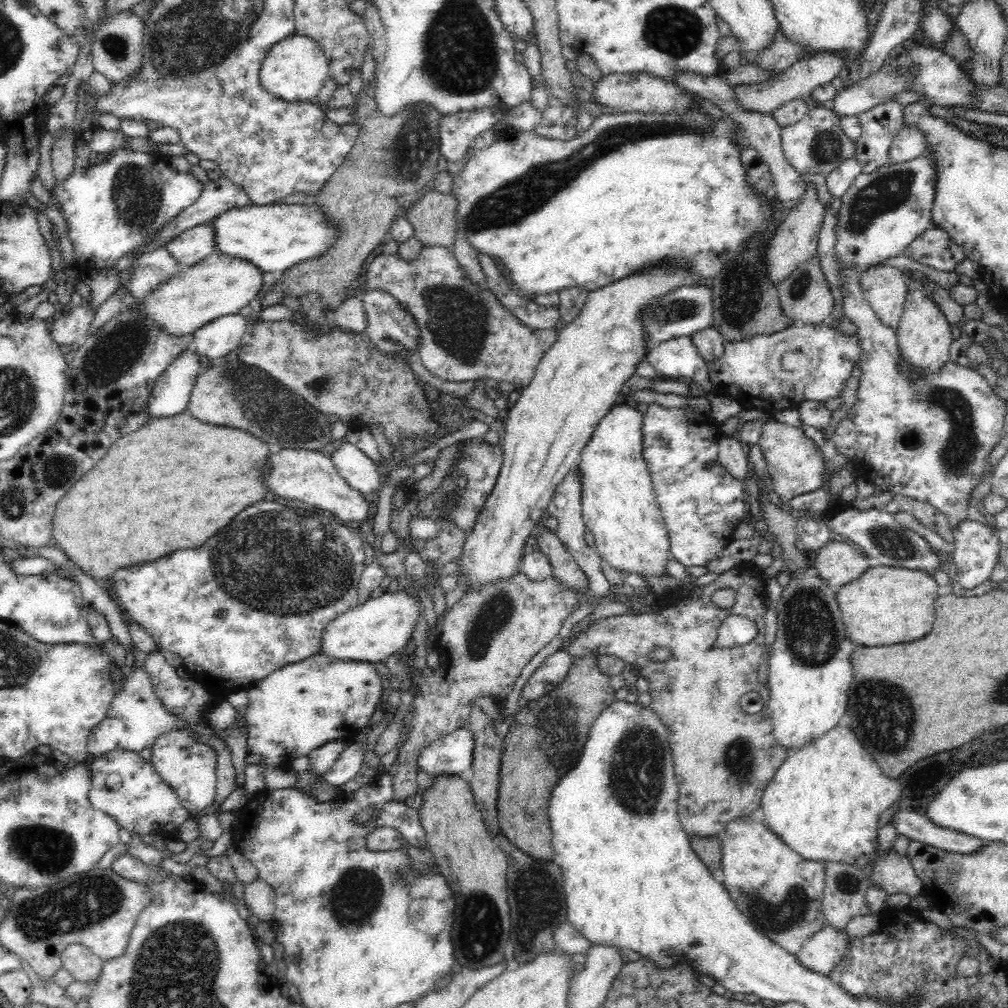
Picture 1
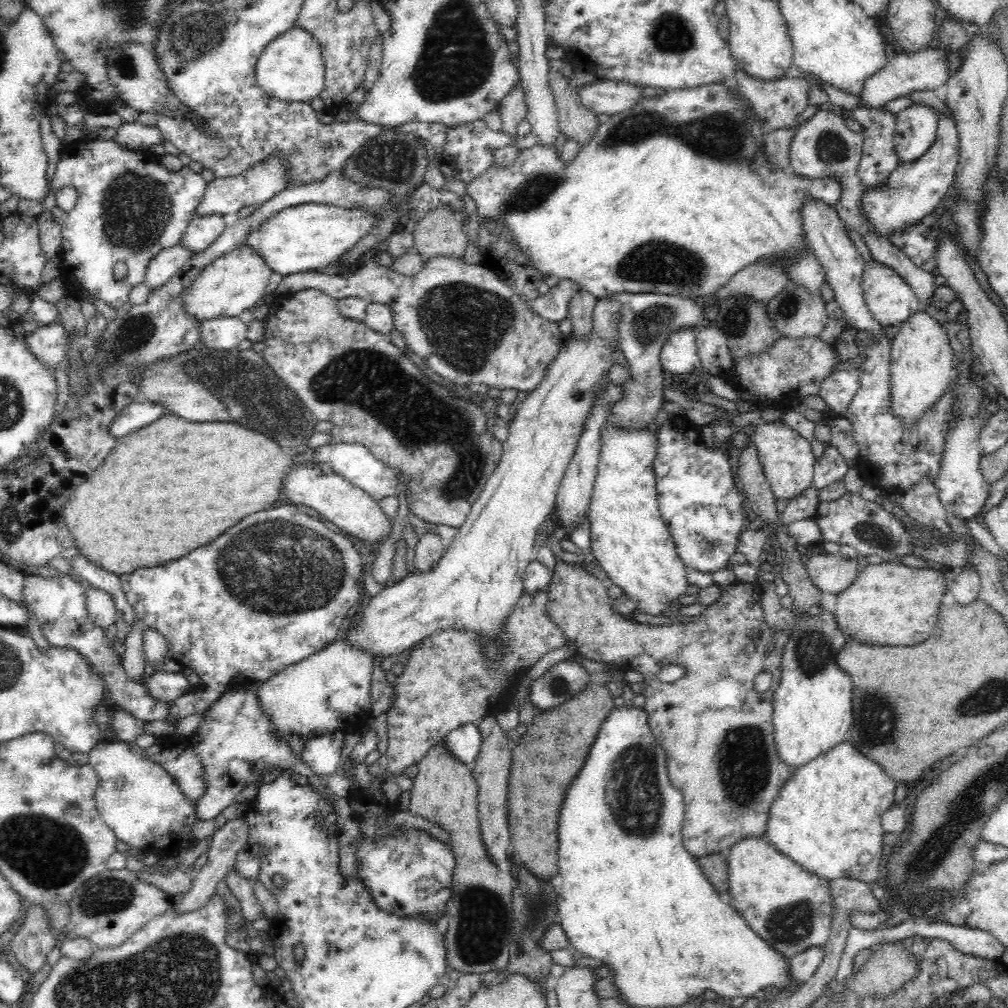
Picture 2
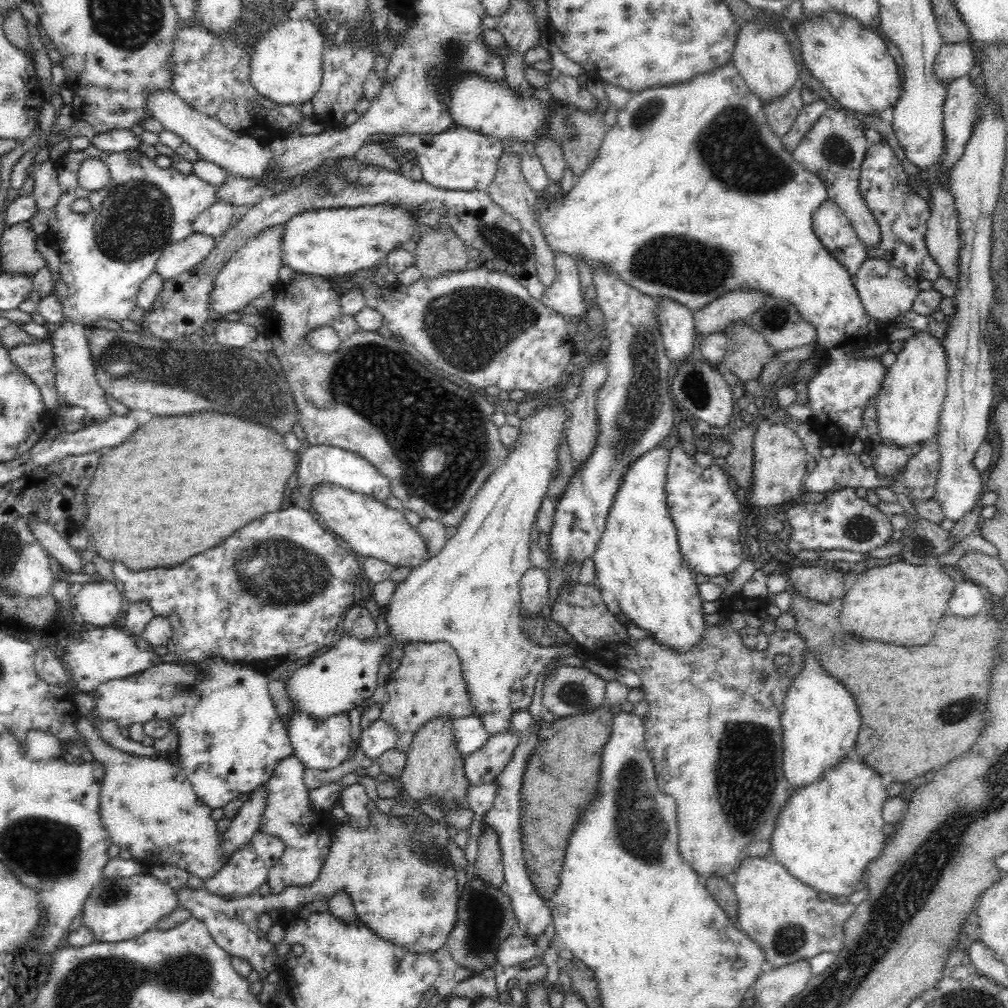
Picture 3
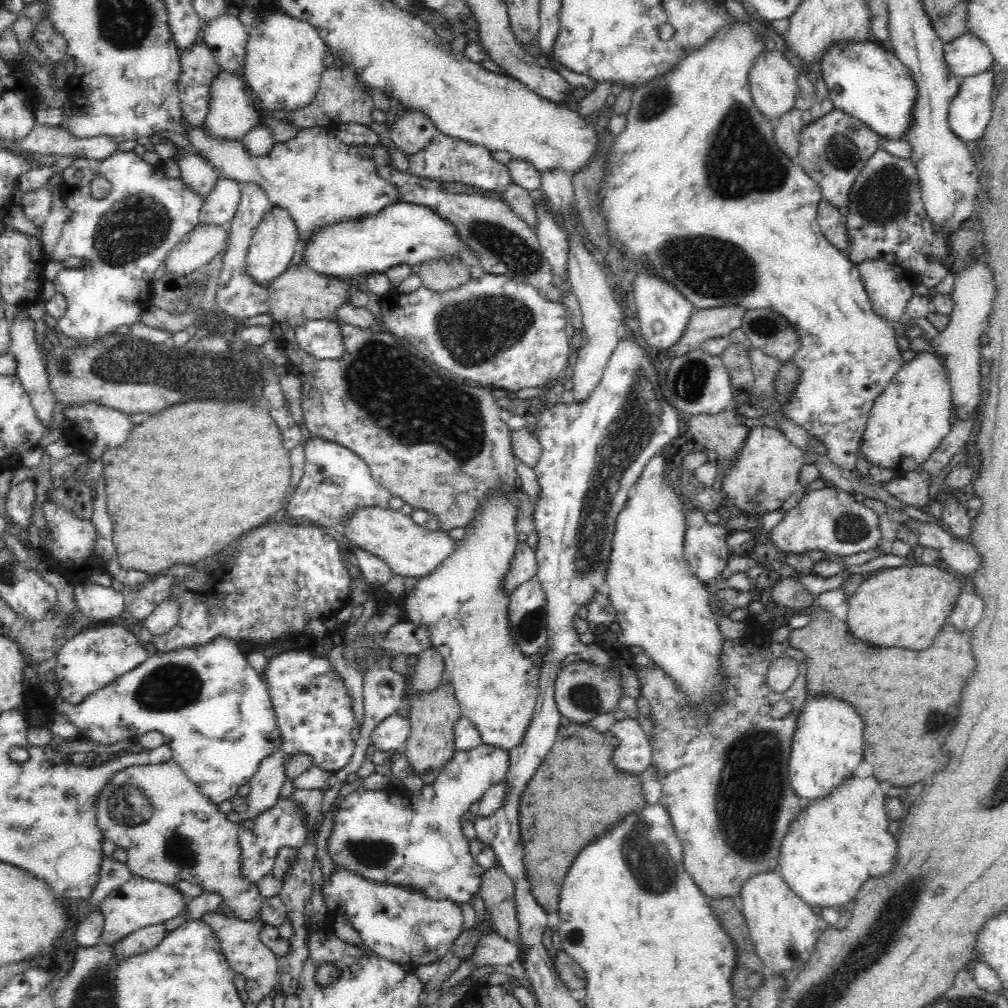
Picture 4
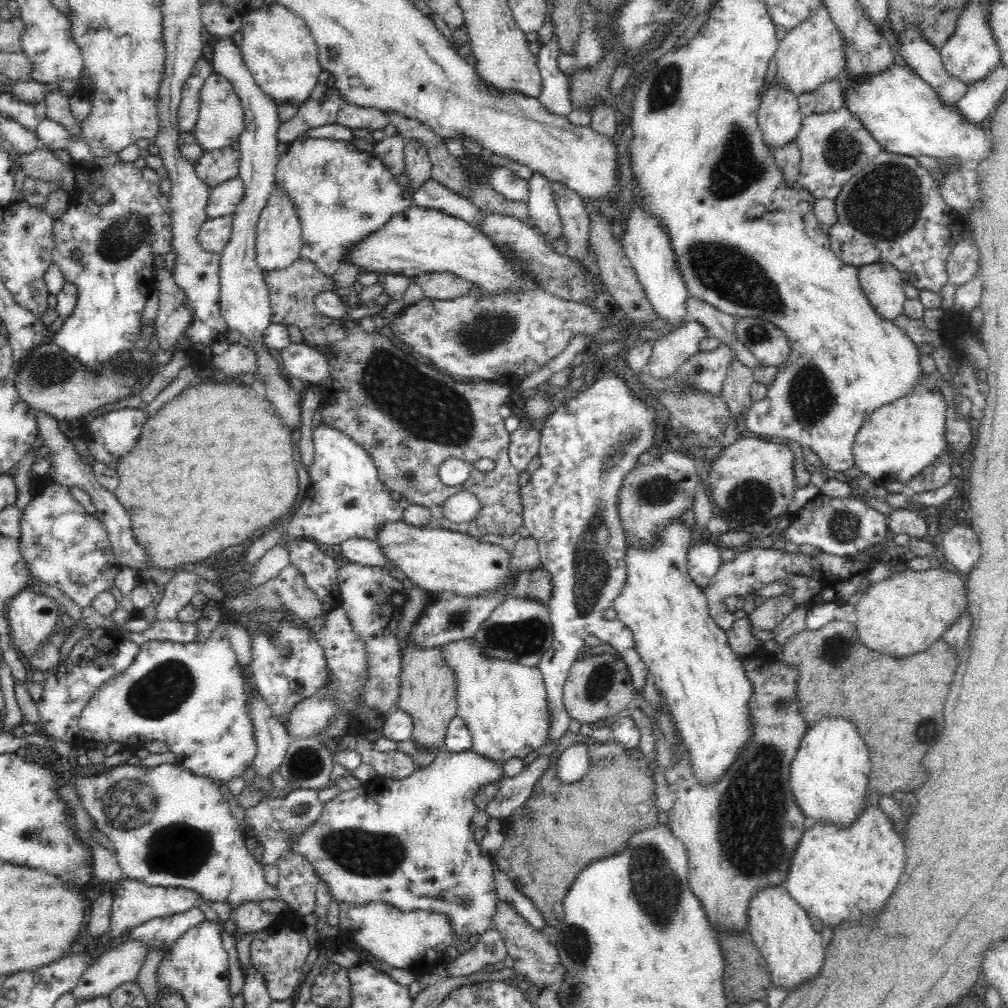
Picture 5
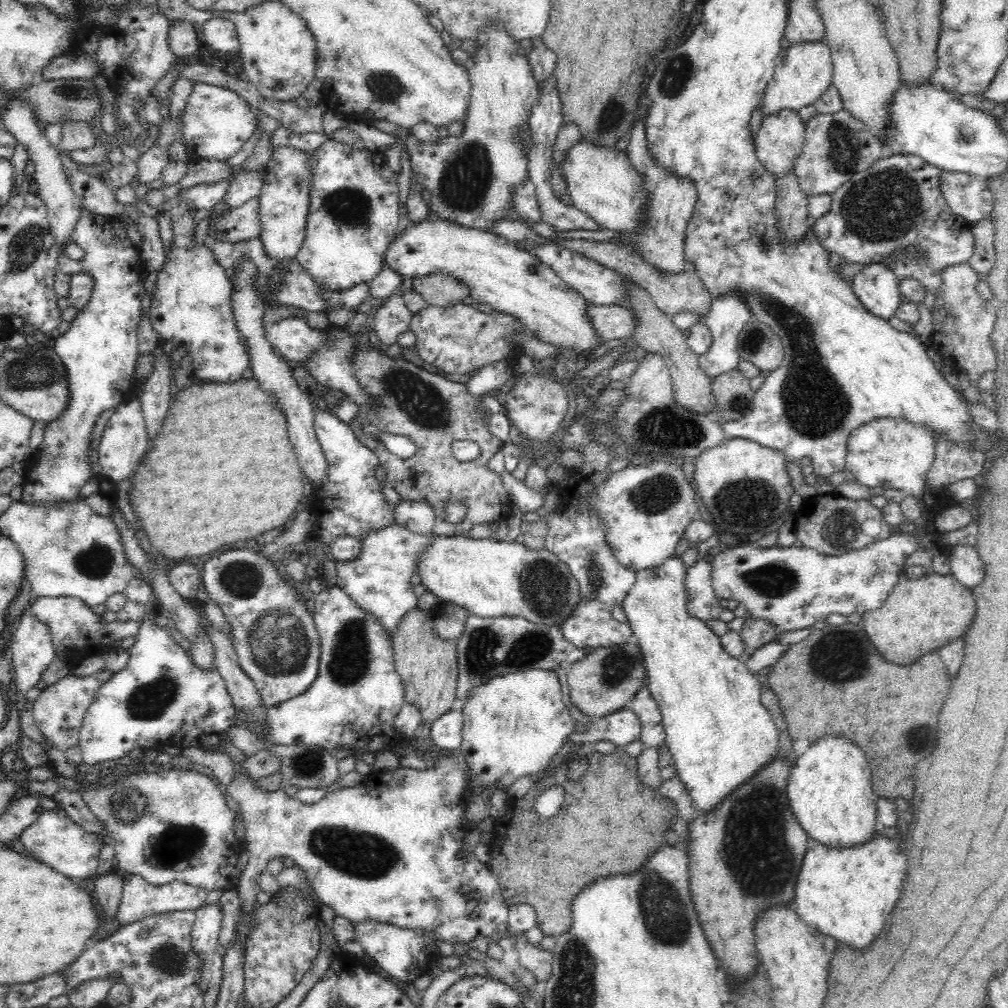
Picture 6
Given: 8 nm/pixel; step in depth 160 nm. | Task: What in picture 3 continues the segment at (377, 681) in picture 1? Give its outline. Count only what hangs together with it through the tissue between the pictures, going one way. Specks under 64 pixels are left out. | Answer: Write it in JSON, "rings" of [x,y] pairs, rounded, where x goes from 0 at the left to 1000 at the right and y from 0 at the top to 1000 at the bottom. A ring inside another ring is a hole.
{"rings":[[[336,622],[334,635],[327,647],[313,652],[282,676],[289,700],[313,713],[332,710],[336,706],[346,706],[351,700],[359,700],[374,683],[374,667],[380,657],[388,653],[387,647],[391,643],[401,643],[403,639],[405,637],[392,635],[386,623],[384,630],[373,629],[367,635],[357,635]]]}

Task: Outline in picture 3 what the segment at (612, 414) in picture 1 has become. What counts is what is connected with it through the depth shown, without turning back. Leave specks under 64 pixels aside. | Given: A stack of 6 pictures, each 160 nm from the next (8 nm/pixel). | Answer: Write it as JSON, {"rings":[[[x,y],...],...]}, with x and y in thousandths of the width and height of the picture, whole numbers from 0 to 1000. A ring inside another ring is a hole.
{"rings":[[[657,443],[645,446],[641,452],[627,459],[619,471],[616,483],[610,492],[608,502],[601,515],[601,526],[592,538],[588,552],[591,579],[596,587],[604,586],[613,597],[616,608],[623,613],[617,622],[626,619],[643,627],[643,631],[670,649],[683,649],[694,638],[702,623],[698,612],[697,595],[694,593],[690,568],[683,562],[676,551],[672,524],[664,509],[661,492],[662,464],[665,448]]]}

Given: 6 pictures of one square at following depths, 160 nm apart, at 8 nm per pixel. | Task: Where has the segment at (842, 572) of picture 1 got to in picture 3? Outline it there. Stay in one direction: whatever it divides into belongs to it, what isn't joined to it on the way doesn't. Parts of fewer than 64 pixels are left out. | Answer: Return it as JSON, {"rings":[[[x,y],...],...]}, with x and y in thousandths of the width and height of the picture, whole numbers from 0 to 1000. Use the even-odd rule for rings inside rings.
{"rings":[[[788,563],[782,565],[780,577],[792,590],[823,599],[835,587],[836,569],[815,563]]]}

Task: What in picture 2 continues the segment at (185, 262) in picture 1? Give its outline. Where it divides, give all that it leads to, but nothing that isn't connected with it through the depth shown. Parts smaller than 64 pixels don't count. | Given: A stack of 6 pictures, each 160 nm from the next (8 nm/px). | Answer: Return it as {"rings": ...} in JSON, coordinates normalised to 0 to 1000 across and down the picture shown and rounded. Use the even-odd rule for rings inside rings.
{"rings":[[[220,213],[194,214],[185,225],[179,242],[190,250],[200,250],[216,237],[223,225]]]}

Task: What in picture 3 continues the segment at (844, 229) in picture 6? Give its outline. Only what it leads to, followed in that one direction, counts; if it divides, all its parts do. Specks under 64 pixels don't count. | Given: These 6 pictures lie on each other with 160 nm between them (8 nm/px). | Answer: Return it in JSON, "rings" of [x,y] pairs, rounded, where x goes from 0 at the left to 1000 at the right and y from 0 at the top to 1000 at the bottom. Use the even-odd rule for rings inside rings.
{"rings":[[[881,142],[865,144],[859,150],[852,176],[852,190],[873,229],[872,242],[859,245],[859,256],[878,258],[910,279],[922,278],[926,281],[931,278],[936,270],[923,253],[918,238],[924,214],[923,203],[904,184],[902,175]]]}

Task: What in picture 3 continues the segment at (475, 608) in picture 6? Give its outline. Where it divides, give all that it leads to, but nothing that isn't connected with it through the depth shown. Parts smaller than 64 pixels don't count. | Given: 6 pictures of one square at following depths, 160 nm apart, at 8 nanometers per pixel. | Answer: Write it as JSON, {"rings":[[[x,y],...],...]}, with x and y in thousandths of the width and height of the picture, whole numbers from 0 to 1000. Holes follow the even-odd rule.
{"rings":[[[317,481],[310,488],[303,488],[309,491],[312,506],[316,508],[335,535],[357,554],[369,553],[391,563],[405,562],[410,564],[429,553],[426,552],[425,540],[413,522],[405,519],[400,507],[389,505],[369,493],[344,487],[339,483]]]}

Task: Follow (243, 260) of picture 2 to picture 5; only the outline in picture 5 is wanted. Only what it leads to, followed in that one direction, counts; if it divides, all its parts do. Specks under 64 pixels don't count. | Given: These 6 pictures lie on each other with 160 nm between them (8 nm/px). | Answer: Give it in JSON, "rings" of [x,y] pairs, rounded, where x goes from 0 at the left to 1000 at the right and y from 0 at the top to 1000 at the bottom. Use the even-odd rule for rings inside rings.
{"rings":[[[276,187],[270,188],[254,222],[253,244],[254,258],[261,269],[280,268],[299,255],[300,232],[299,219],[292,205],[292,199]]]}

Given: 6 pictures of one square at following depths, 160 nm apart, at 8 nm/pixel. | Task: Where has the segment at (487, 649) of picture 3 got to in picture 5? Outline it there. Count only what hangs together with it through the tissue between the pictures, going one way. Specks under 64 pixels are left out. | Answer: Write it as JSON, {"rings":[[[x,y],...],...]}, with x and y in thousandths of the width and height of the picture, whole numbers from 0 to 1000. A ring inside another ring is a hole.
{"rings":[[[468,634],[453,635],[437,641],[442,660],[450,665],[453,678],[452,709],[459,713],[468,731],[466,745],[499,759],[507,752],[520,752],[546,734],[548,709],[544,698],[544,686],[540,671],[535,663],[522,663],[514,657],[485,655],[477,649],[476,643],[468,640]]]}

